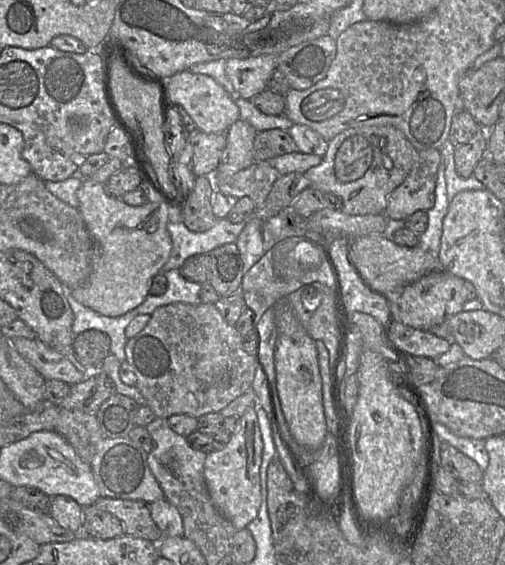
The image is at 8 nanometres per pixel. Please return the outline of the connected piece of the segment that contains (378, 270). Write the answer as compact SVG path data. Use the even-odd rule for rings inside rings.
M373 234L347 241L352 246L349 254L352 265L361 274L363 280L379 292L397 293L406 285L418 281L429 273L444 271L439 257L419 247L399 246L383 234Z

